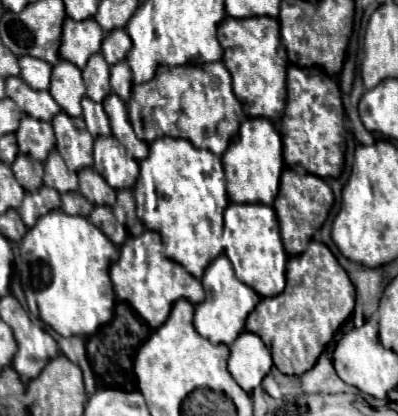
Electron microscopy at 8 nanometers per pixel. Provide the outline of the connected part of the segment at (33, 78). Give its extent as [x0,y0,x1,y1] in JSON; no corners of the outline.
[19,56,51,90]

